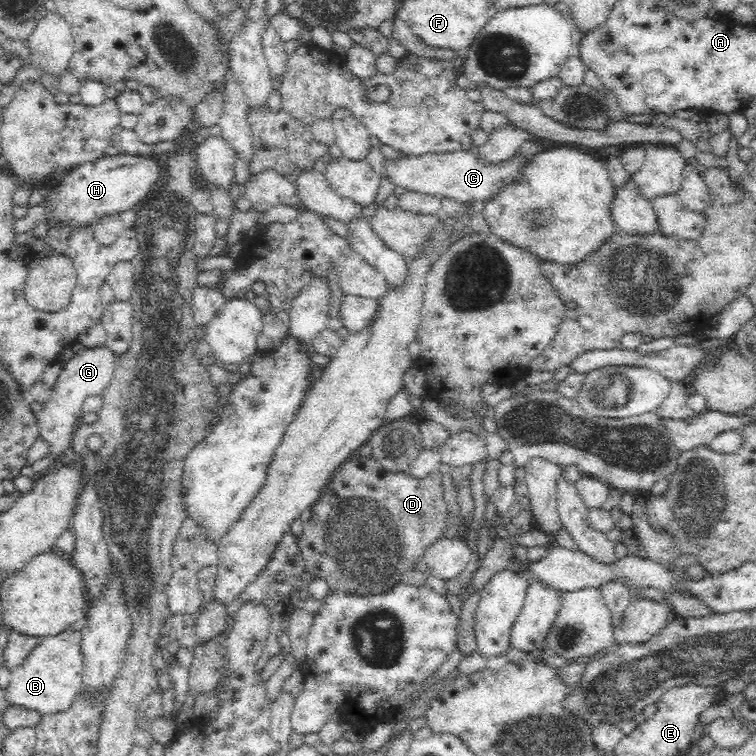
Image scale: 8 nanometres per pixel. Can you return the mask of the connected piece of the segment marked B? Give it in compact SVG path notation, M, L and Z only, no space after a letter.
M72 628L56 636L41 638L24 662L9 674L6 688L6 701L11 707L24 707L37 710L40 714L64 712L77 699L83 685L82 651L80 631Z

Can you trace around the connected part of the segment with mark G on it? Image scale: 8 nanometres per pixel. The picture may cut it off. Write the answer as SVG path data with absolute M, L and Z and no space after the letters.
M106 344L99 347L85 347L74 357L62 364L60 376L51 387L48 402L35 414L39 438L49 445L51 453L57 457L71 451L72 434L76 432L83 416L82 407L88 396L98 396L106 389L115 368L115 353Z

